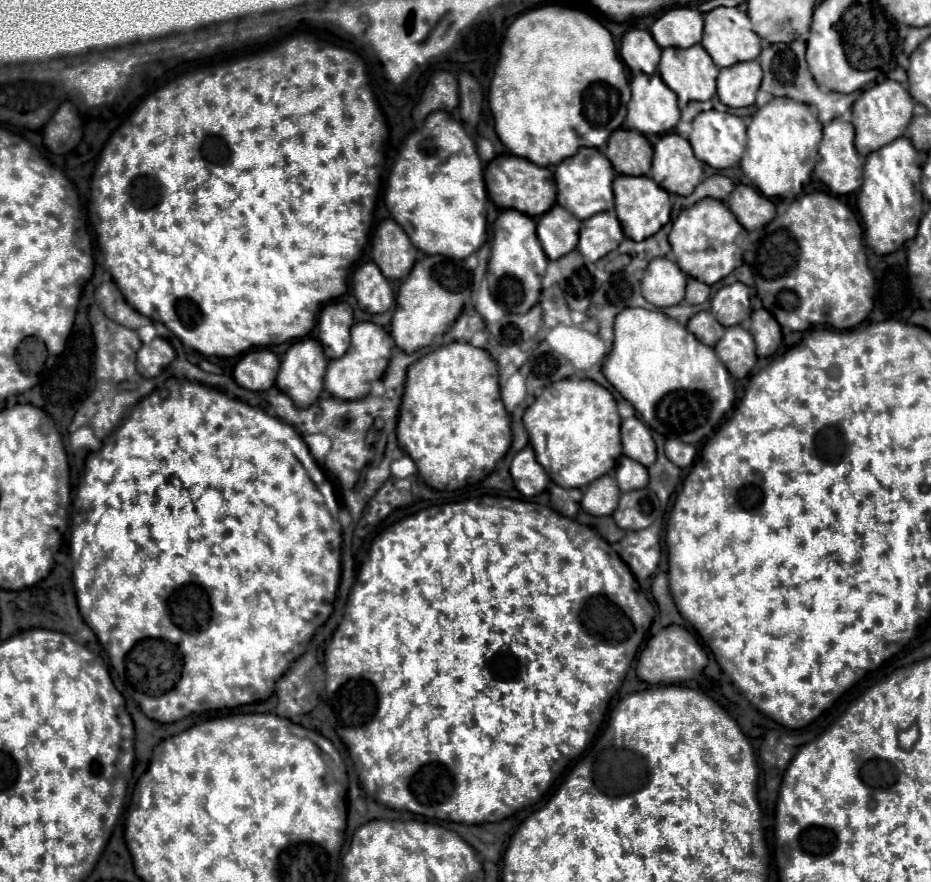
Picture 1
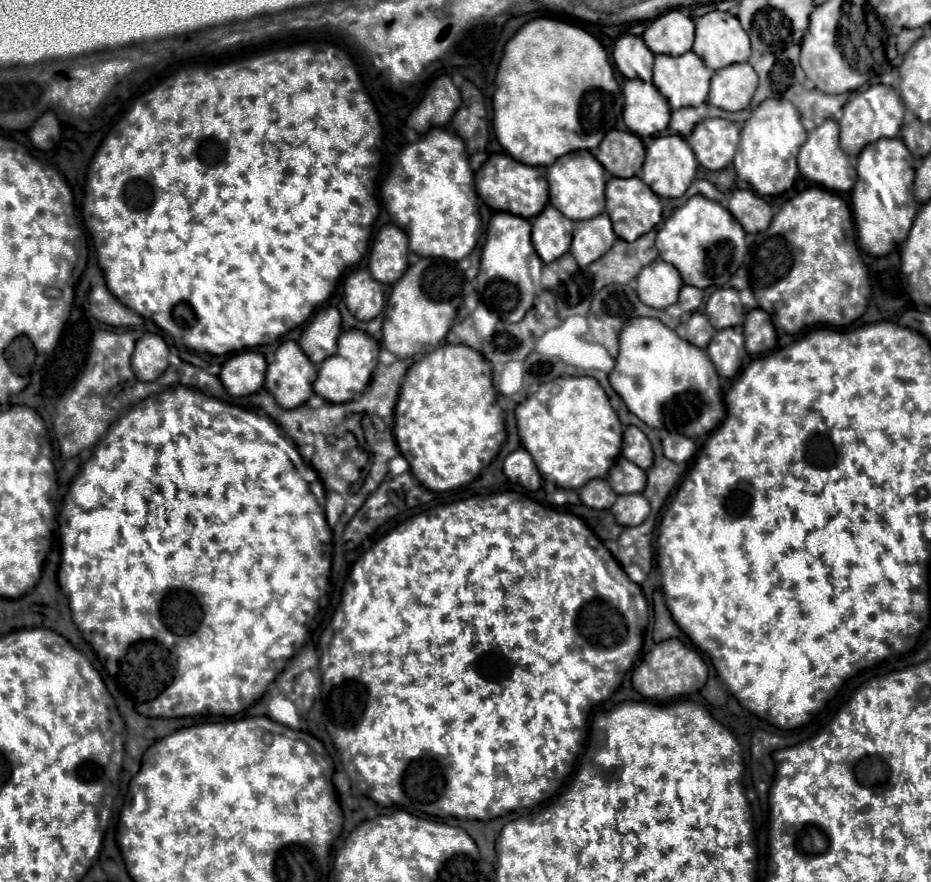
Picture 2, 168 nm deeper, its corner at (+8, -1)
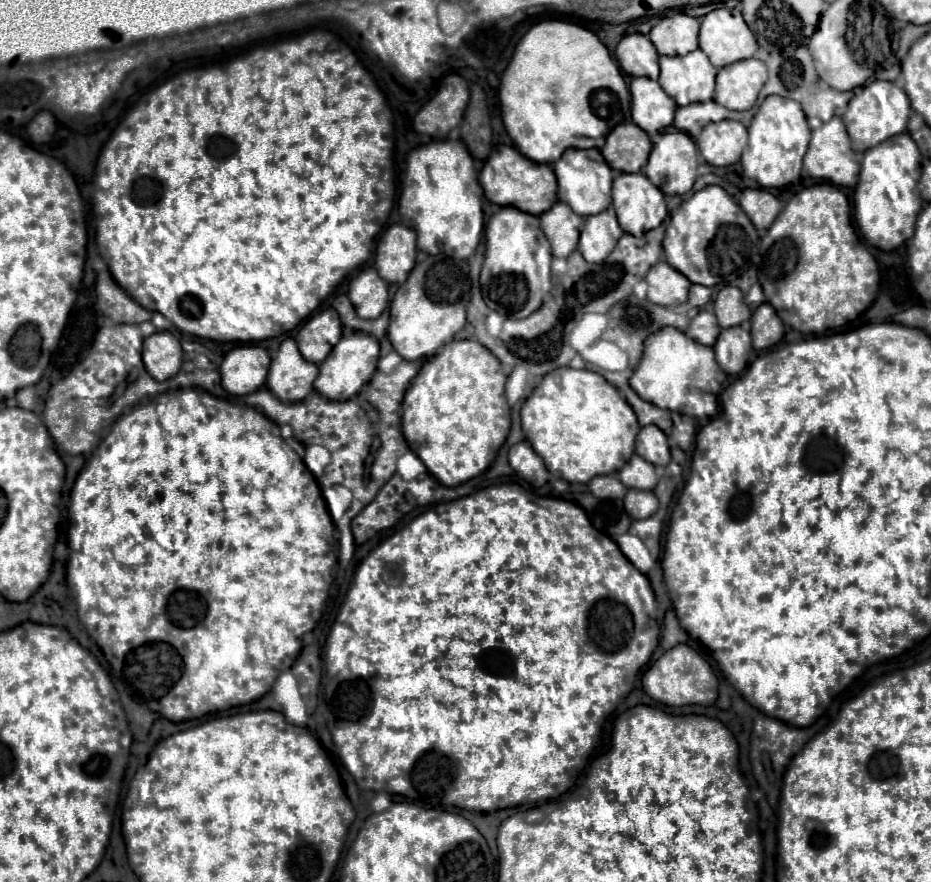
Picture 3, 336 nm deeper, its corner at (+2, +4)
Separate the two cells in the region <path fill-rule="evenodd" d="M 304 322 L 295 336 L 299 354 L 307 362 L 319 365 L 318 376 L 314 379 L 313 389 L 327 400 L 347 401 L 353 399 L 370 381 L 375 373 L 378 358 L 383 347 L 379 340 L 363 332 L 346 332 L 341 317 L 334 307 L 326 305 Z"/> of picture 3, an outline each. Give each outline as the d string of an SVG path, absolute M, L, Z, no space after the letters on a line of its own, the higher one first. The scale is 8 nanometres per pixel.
M326 305L304 322L295 336L299 354L307 362L319 365L343 338L345 330L334 307Z
M356 331L344 333L343 338L330 351L325 361L319 363L319 373L314 379L313 389L327 400L353 399L373 377L382 350L383 347L374 336Z

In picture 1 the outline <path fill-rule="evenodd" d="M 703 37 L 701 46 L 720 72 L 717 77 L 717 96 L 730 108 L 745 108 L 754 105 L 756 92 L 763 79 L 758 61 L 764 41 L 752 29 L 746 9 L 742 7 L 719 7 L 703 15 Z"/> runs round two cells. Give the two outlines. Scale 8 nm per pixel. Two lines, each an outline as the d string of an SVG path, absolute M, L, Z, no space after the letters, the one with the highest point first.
M719 7L703 15L703 37L701 46L710 54L719 69L733 66L738 62L758 60L764 41L752 29L746 9L742 7Z
M758 60L722 68L717 77L718 99L730 108L751 107L762 79L763 72Z

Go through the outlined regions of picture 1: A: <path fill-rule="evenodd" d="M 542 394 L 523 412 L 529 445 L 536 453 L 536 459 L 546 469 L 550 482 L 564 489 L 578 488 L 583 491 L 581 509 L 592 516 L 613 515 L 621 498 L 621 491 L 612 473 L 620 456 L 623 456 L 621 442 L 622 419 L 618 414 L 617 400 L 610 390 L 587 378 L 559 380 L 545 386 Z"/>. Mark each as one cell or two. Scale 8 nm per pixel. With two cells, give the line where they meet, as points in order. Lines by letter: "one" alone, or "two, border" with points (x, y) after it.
A: two, border (611, 474), (597, 477), (581, 489)

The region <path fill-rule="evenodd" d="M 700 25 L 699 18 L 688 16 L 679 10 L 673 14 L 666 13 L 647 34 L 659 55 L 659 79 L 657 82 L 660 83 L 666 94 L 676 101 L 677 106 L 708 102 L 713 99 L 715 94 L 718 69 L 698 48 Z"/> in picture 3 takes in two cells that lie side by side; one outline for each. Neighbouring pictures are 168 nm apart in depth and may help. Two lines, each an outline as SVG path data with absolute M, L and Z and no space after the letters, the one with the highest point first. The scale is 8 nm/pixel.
M666 13L650 30L650 41L659 56L684 56L699 49L700 19L683 13Z
M697 49L684 56L659 56L657 82L677 106L708 102L715 94L718 69Z

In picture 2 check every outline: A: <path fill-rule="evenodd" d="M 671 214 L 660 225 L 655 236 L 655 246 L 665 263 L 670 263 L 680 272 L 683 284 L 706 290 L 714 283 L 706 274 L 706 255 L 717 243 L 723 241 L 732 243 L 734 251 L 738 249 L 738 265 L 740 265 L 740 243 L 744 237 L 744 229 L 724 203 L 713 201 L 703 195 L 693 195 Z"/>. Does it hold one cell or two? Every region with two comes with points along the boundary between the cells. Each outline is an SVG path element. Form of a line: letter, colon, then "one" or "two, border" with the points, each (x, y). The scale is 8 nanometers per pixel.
A: one

